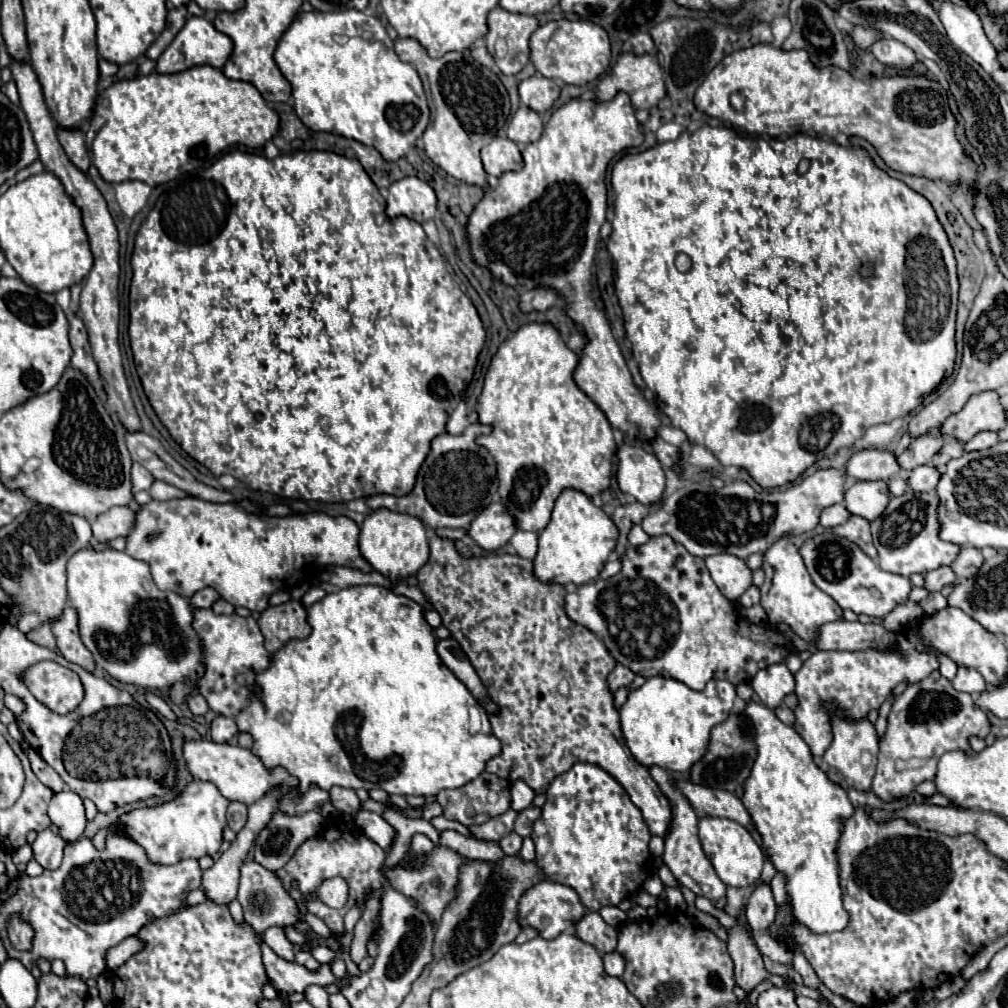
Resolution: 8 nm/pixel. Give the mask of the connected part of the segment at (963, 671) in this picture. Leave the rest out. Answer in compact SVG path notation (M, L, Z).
M961 666L957 670L957 676L953 678L953 688L959 692L967 692L967 694L979 694L981 690L987 688L987 684L977 670Z

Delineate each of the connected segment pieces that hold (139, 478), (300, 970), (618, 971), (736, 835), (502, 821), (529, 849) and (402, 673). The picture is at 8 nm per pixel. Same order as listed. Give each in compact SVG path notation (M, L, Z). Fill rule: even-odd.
M133 462L131 466L131 484L133 484L133 492L139 492L139 490L147 490L153 482L153 476L137 462Z
M261 944L263 950L263 964L269 976L269 982L283 992L303 992L309 984L317 986L329 986L337 984L337 978L333 976L329 964L323 964L321 970L309 972L305 966L297 962L287 962L285 958L277 956L267 944Z
M619 952L603 954L603 962L605 962L605 972L609 976L621 976L625 970L625 960L623 956L619 956Z
M705 816L699 820L699 840L701 846L707 854L709 860L713 860L713 868L717 876L727 884L727 886L749 886L757 884L761 878L761 868L763 868L763 852L757 846L755 838L737 822L729 818L715 818L715 816Z
M507 810L505 814L491 818L487 824L471 826L471 832L473 832L473 836L479 838L479 840L495 840L495 842L499 842L501 838L505 838L505 836L513 830L515 816L517 816L517 814L515 814L513 810Z
M523 838L523 848L519 850L517 858L521 858L523 862L533 862L535 860L535 846L529 838Z
M349 586L343 590L337 590L333 594L327 594L323 600L315 602L307 610L307 624L311 626L311 634L303 640L291 640L281 650L277 650L271 658L271 664L267 670L259 672L255 676L255 682L251 686L249 694L249 706L245 706L237 716L235 722L239 726L239 732L247 732L253 738L251 752L269 768L285 768L291 776L299 780L297 792L303 796L311 784L319 786L321 790L331 790L333 786L351 788L351 790L373 790L381 788L387 794L411 794L411 796L435 796L445 788L461 788L463 784L475 780L483 770L485 762L501 752L499 740L491 734L489 720L483 714L483 724L479 732L469 730L469 708L477 704L473 694L467 690L467 686L455 678L455 674L441 662L441 658L435 652L435 634L433 628L423 618L423 608L405 598L397 596L391 590L383 586ZM337 756L337 762L331 762L329 758Z

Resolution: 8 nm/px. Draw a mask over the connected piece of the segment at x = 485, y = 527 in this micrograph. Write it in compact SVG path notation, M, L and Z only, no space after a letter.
M491 502L471 522L467 536L483 550L497 550L515 534L515 520L509 516L501 502Z

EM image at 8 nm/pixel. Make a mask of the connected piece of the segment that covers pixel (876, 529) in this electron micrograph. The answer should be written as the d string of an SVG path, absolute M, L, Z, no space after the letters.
M905 490L905 494L891 498L885 512L871 522L873 544L879 552L879 566L885 572L893 572L899 576L925 574L939 566L947 566L959 552L959 546L951 542L943 542L937 538L937 494L923 492L917 494L913 490Z

